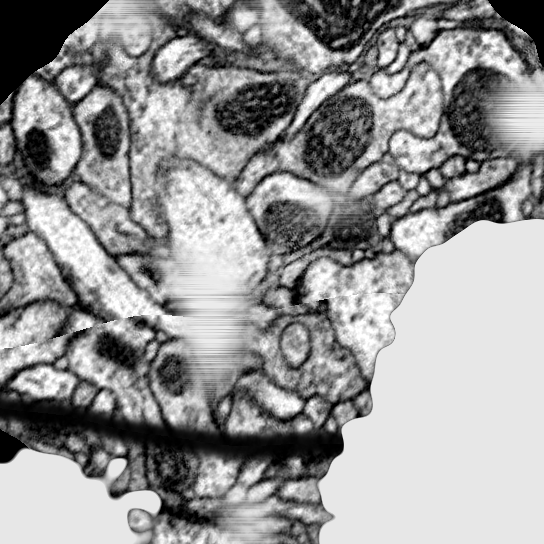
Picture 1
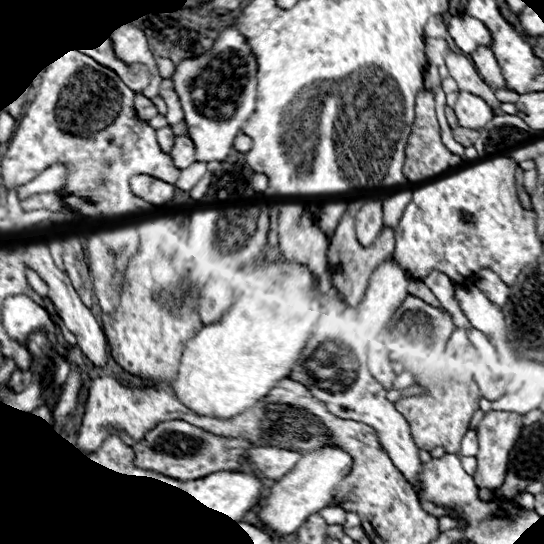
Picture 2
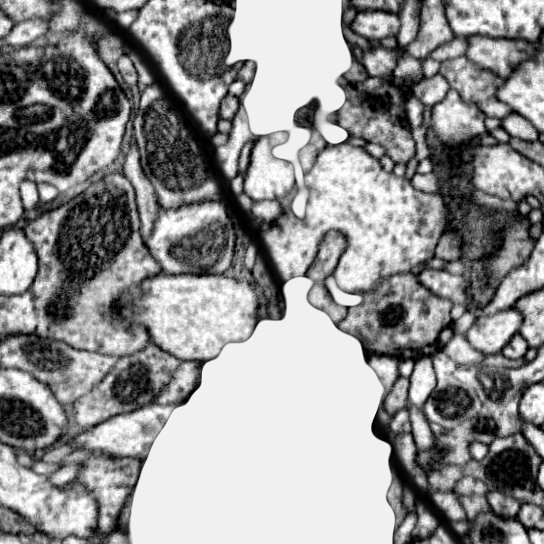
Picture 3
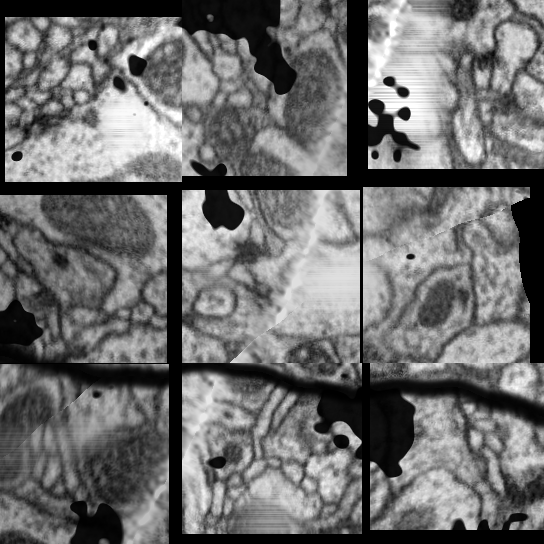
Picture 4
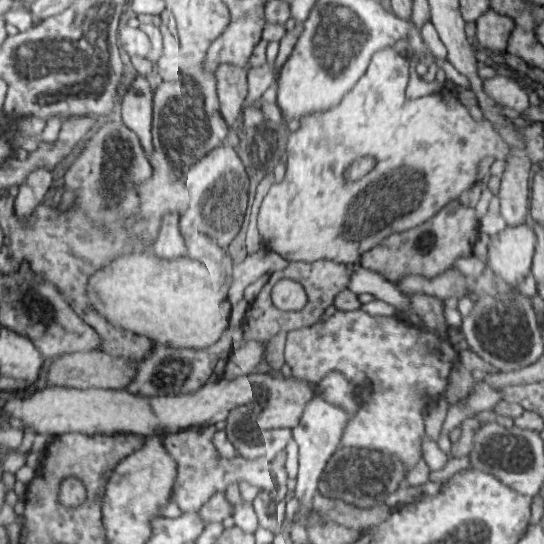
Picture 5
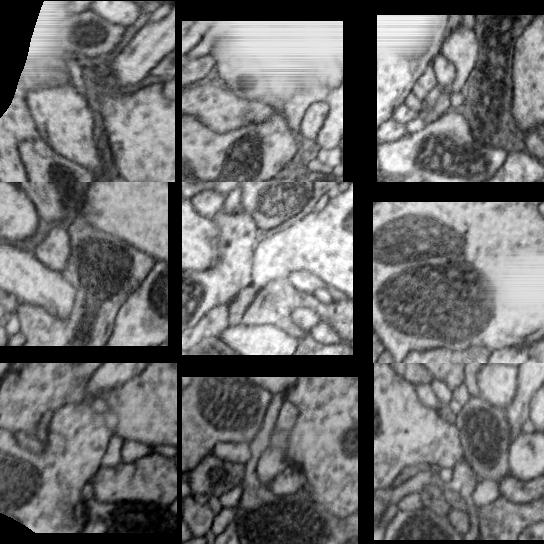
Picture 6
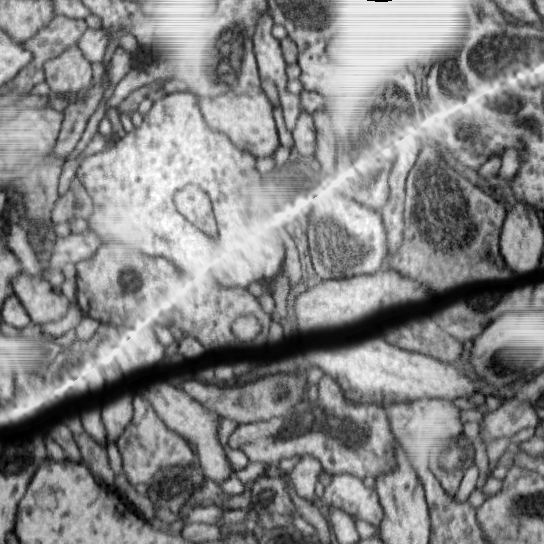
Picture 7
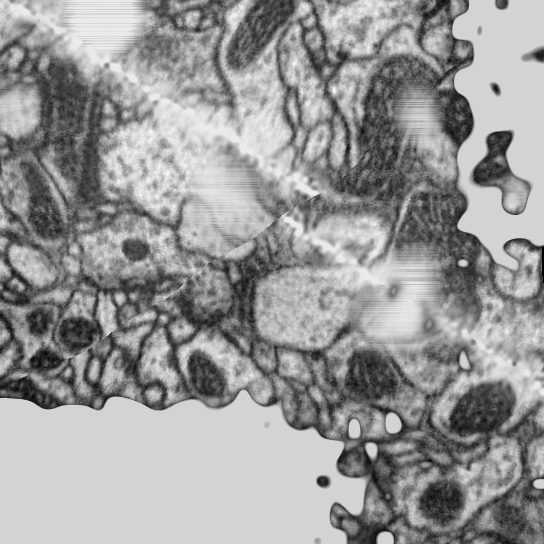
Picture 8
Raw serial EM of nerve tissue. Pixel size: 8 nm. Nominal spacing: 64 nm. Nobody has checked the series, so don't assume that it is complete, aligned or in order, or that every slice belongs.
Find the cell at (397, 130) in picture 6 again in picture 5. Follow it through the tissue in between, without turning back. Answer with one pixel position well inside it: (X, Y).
(259, 80)

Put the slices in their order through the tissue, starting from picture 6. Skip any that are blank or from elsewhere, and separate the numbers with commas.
6, 2, 4, 5, 1, 7, 3, 8

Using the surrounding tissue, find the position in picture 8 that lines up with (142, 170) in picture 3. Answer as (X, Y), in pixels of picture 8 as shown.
(399, 169)

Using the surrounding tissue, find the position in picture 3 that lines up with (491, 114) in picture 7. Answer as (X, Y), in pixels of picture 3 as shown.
(46, 129)

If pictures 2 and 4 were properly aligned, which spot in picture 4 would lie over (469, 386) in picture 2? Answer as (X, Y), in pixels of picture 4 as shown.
(257, 435)

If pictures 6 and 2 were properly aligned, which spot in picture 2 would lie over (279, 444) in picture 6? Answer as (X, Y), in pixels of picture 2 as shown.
(456, 295)

